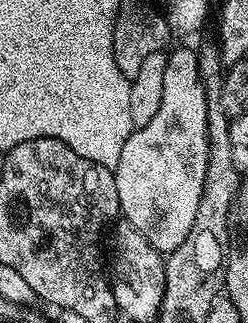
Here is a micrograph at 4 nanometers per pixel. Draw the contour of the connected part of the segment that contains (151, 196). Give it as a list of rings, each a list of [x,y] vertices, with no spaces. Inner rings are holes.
[[[176,46],[166,54],[164,97],[160,100],[160,109],[149,124],[128,136],[123,150],[116,156],[118,166],[113,167],[121,217],[135,226],[144,240],[148,240],[148,244],[163,256],[180,248],[180,244],[184,244],[184,236],[192,232],[192,220],[196,220],[196,208],[200,208],[200,192],[204,192],[204,172],[208,172],[208,108],[198,56],[193,49]]]

